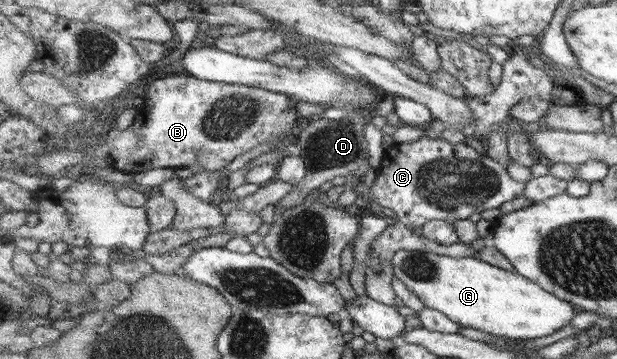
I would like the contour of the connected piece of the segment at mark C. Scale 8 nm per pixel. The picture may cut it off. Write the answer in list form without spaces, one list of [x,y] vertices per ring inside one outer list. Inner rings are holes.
[[[427,133],[415,141],[398,143],[387,149],[387,158],[376,171],[376,178],[371,187],[372,201],[380,207],[390,208],[401,223],[408,228],[422,228],[430,220],[444,220],[454,225],[457,221],[469,219],[472,214],[493,208],[500,209],[504,202],[524,195],[527,182],[518,182],[509,174],[507,166],[500,165],[486,154],[478,154],[466,143],[452,146],[444,139],[432,139]]]

